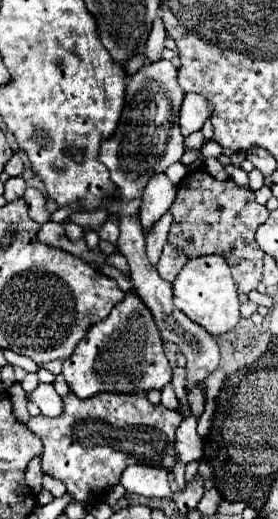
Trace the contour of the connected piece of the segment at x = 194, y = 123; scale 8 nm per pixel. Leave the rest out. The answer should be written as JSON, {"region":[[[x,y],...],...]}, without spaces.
{"region":[[[187,93],[181,105],[179,113],[179,127],[181,135],[189,137],[195,131],[201,131],[205,121],[213,115],[213,105],[207,99],[201,99],[201,95]]]}

